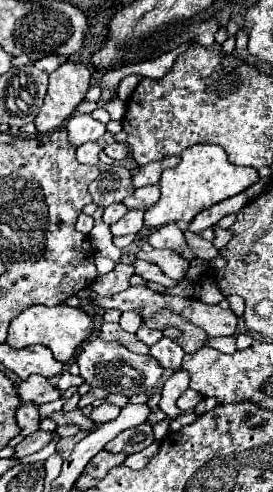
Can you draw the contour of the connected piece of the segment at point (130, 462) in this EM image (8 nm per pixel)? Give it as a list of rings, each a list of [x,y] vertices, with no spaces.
[[[153,442],[149,448],[133,454],[133,456],[127,456],[127,460],[123,462],[123,466],[131,468],[131,470],[141,470],[141,468],[145,468],[149,464],[149,460],[157,454],[157,450],[159,450],[159,442]]]

